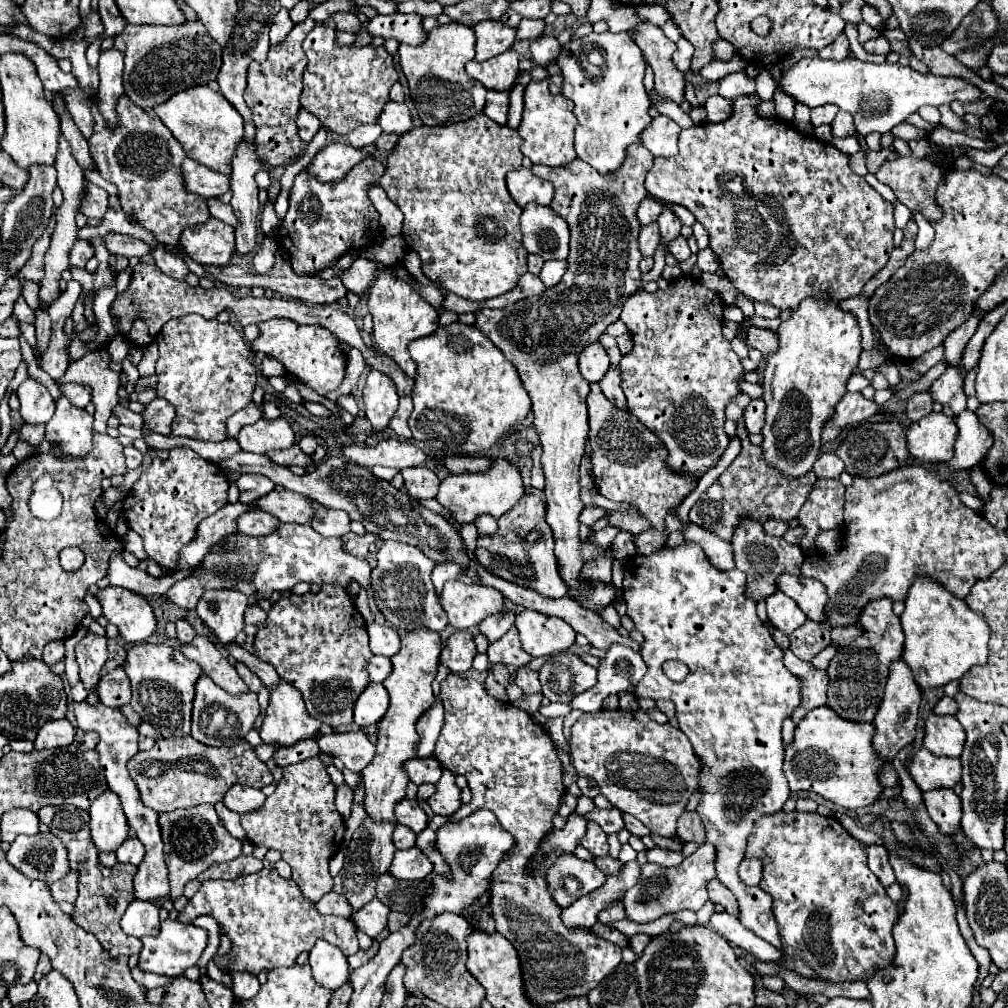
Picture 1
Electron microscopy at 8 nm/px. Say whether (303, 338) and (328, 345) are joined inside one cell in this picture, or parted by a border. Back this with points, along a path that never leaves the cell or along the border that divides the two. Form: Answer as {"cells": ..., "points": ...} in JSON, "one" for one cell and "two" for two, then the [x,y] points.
{"cells":"one","points":[[316,342]]}

